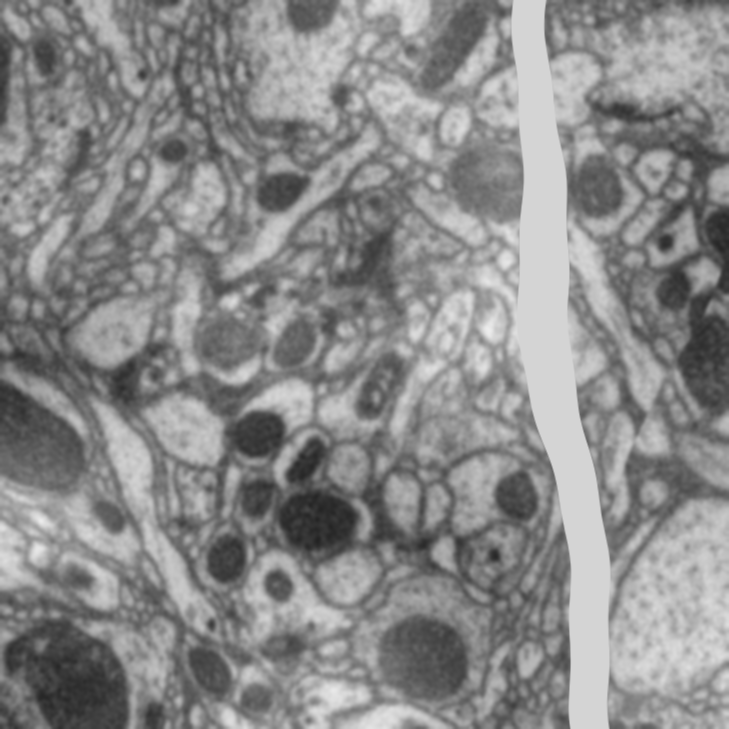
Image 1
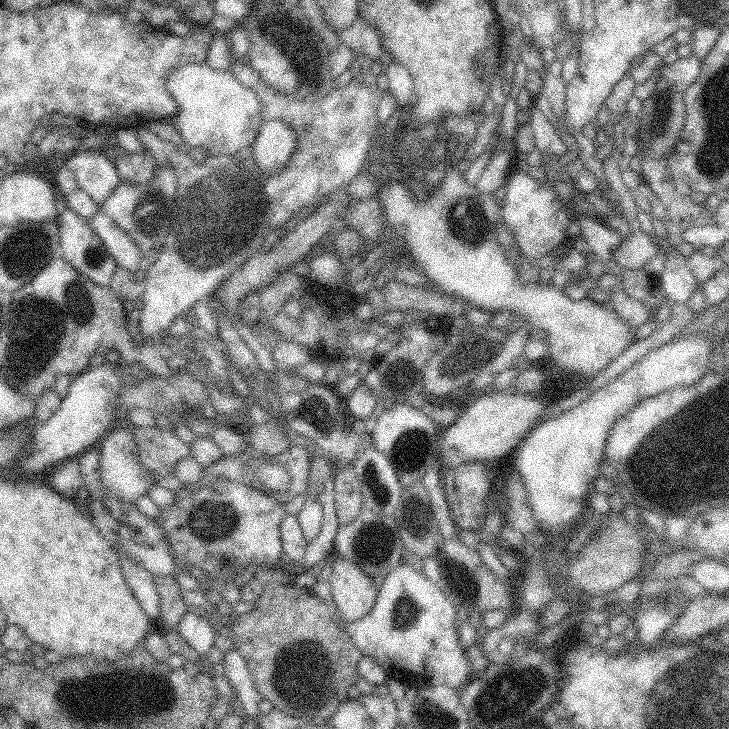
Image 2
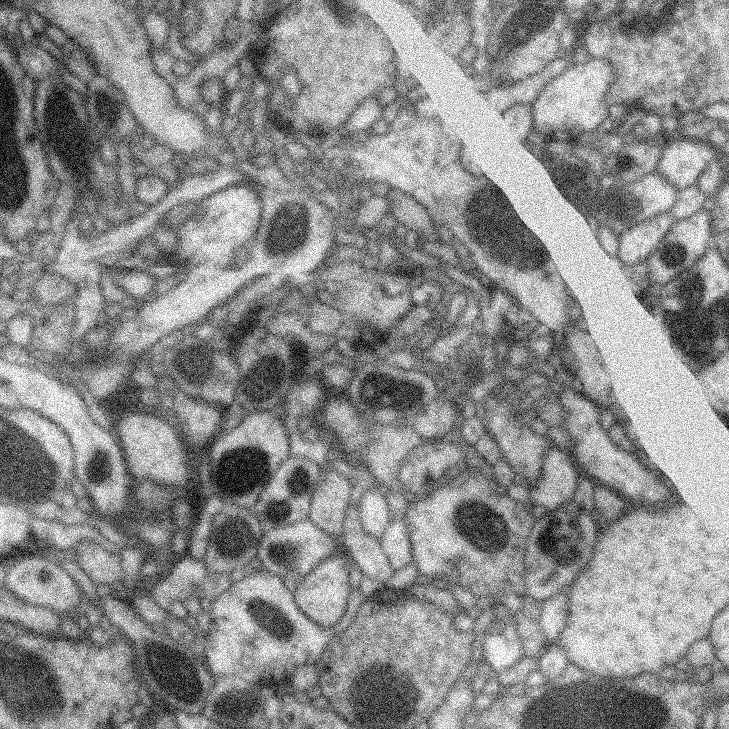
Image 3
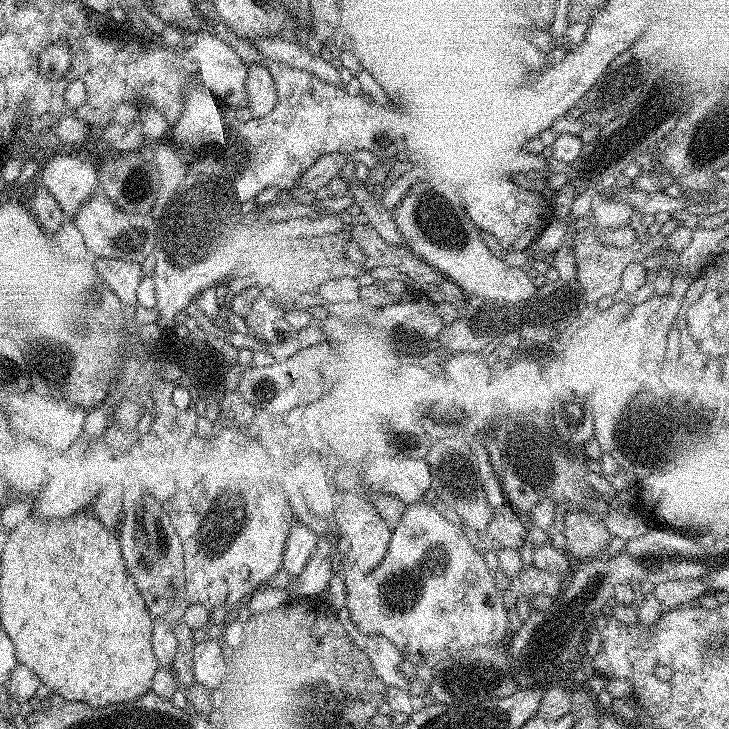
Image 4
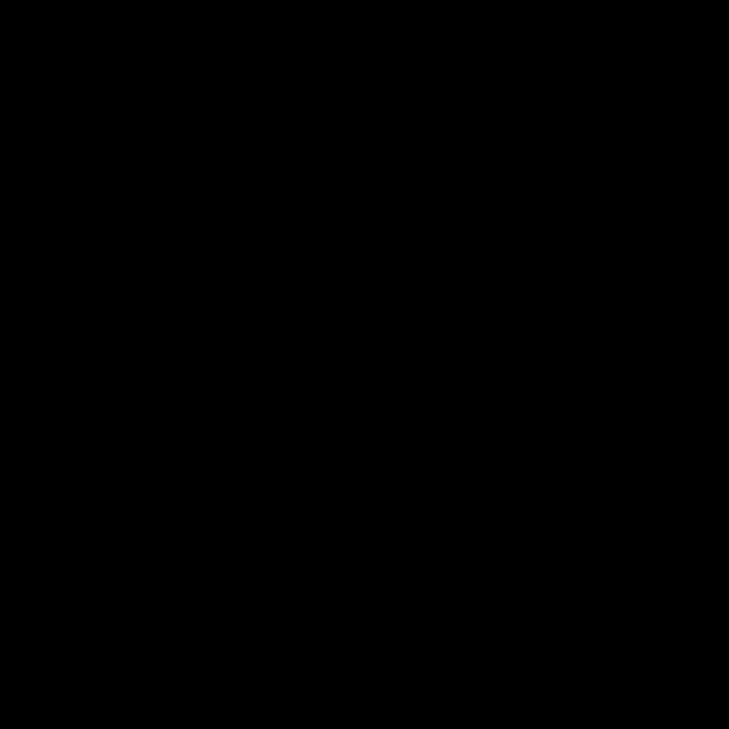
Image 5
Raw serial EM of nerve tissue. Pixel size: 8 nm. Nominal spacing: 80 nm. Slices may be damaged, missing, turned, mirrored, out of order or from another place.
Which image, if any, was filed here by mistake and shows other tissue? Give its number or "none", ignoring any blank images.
none

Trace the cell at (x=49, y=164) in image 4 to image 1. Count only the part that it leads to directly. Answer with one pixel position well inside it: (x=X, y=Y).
(x=655, y=168)

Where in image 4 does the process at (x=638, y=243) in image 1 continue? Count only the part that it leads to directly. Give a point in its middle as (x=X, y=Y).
(x=124, y=280)

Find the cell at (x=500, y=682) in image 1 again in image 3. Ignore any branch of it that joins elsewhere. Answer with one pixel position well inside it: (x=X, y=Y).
(x=445, y=722)

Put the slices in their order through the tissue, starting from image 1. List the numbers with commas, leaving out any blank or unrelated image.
1, 2, 3, 4

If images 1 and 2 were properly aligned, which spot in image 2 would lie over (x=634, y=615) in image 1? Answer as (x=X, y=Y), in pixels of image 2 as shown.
(x=102, y=582)

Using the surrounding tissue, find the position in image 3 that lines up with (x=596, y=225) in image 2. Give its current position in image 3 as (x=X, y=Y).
(x=148, y=252)

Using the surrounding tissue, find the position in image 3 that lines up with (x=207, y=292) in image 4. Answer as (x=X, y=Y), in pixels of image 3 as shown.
(x=503, y=289)

